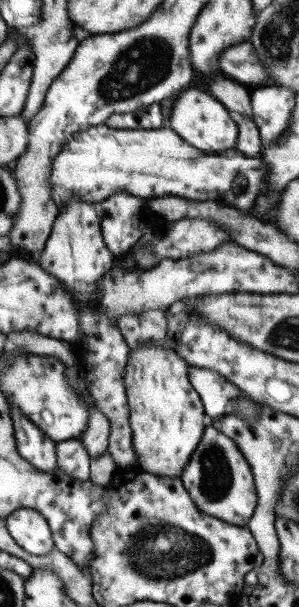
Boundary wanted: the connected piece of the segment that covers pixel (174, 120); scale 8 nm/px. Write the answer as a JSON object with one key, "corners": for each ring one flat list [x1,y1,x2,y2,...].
{"corners":[[187,87,178,93,165,125,192,147,210,153,235,147,238,129,232,117,233,114,210,94]]}

